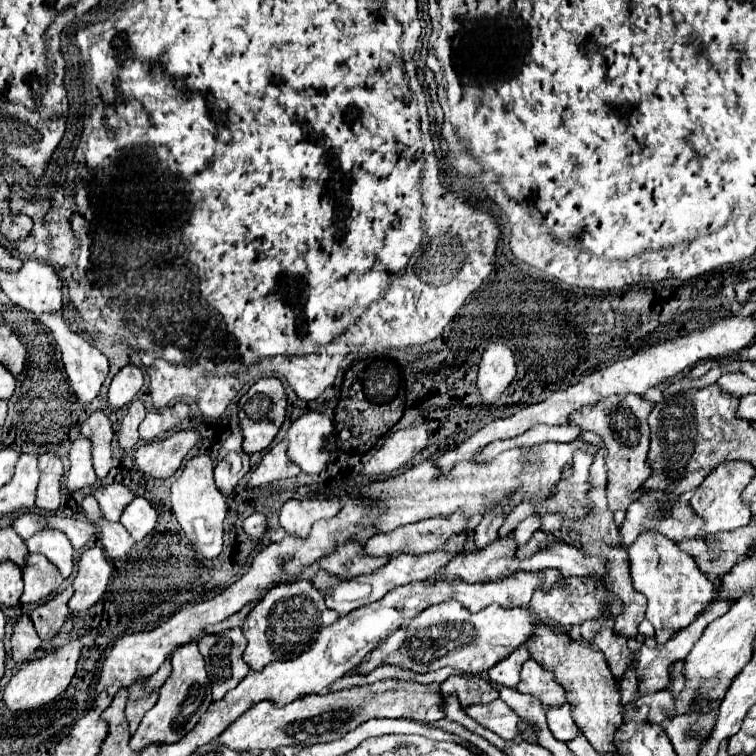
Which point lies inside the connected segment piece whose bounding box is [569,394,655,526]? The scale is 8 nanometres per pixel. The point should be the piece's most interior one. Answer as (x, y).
(620, 421)

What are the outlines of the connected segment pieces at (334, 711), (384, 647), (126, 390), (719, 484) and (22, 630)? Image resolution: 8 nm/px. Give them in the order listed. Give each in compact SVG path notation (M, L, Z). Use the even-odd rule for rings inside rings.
M383 680L383 682L375 682L375 684L365 684L365 686L353 686L347 690L339 690L339 692L329 692L329 694L307 694L299 700L293 700L291 704L285 706L273 706L267 702L259 702L255 704L255 708L251 708L251 712L245 712L243 716L239 716L239 720L235 720L235 724L231 724L221 736L215 738L215 744L219 746L227 746L231 750L243 752L255 752L255 750L275 750L279 746L313 746L313 744L327 744L333 740L343 738L347 732L355 730L357 726L361 726L363 722L371 720L371 718L407 718L407 720L415 720L415 722L435 722L443 718L443 710L437 708L439 704L439 684L417 684L413 680L409 682L399 682L399 680Z
M455 600L449 604L435 604L415 616L409 626L397 628L387 640L369 652L369 656L355 670L351 670L351 674L365 674L377 666L389 664L413 670L417 674L451 666L461 670L465 676L477 676L491 668L495 662L503 660L503 656L509 656L517 646L521 646L527 636L533 634L535 622L543 622L543 618L529 612L527 608L507 610L491 604L481 612L471 614Z
M129 364L115 374L107 398L115 408L121 408L135 398L141 386L143 386L143 372L135 364Z
M743 460L723 462L709 472L709 476L703 480L703 484L699 488L695 488L689 502L691 502L693 510L705 520L701 536L723 532L723 530L735 530L735 528L741 528L741 526L749 524L751 510L741 500L741 492L745 490L745 486L749 484L753 474L755 474L755 468L749 462L743 462Z
M19 616L11 634L11 658L15 662L25 662L41 646L41 640L29 620L29 616Z

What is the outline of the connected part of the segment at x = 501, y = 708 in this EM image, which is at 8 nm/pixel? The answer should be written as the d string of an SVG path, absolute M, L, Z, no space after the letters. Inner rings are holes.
M501 698L489 704L463 706L463 710L467 716L471 716L475 722L501 736L503 740L519 740L519 716Z

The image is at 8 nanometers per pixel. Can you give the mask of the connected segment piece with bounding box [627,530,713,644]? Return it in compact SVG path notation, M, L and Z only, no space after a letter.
M653 530L641 532L627 548L627 554L633 588L645 594L649 602L647 620L653 624L659 644L663 644L671 632L691 624L691 620L695 620L695 616L699 616L699 612L713 600L713 584L699 572L695 560L667 536Z

